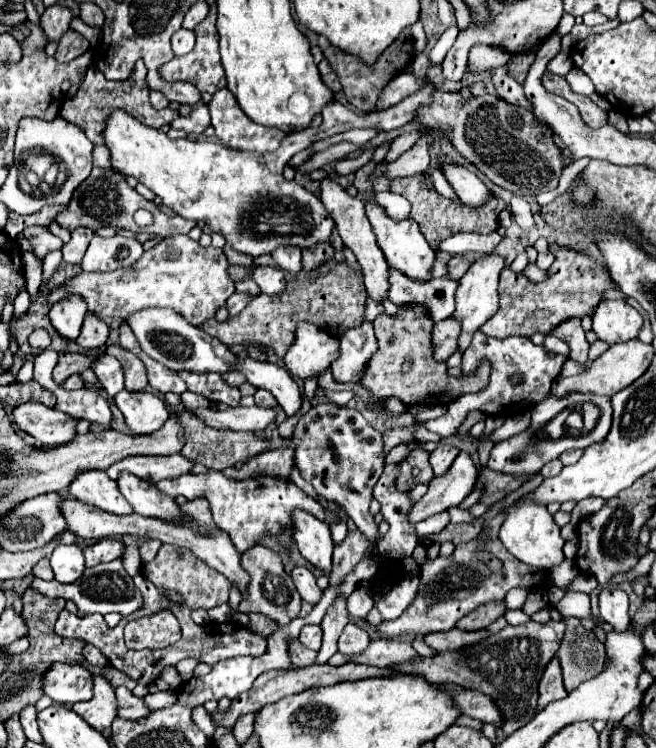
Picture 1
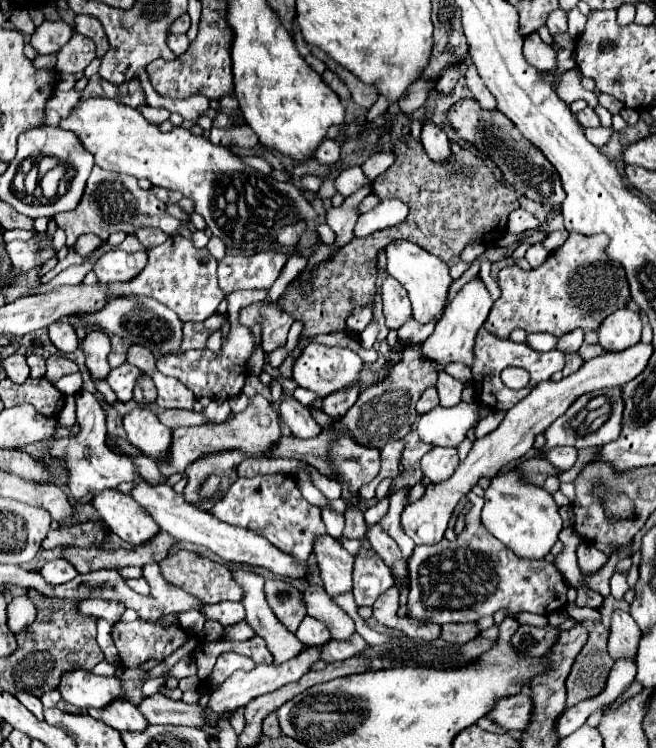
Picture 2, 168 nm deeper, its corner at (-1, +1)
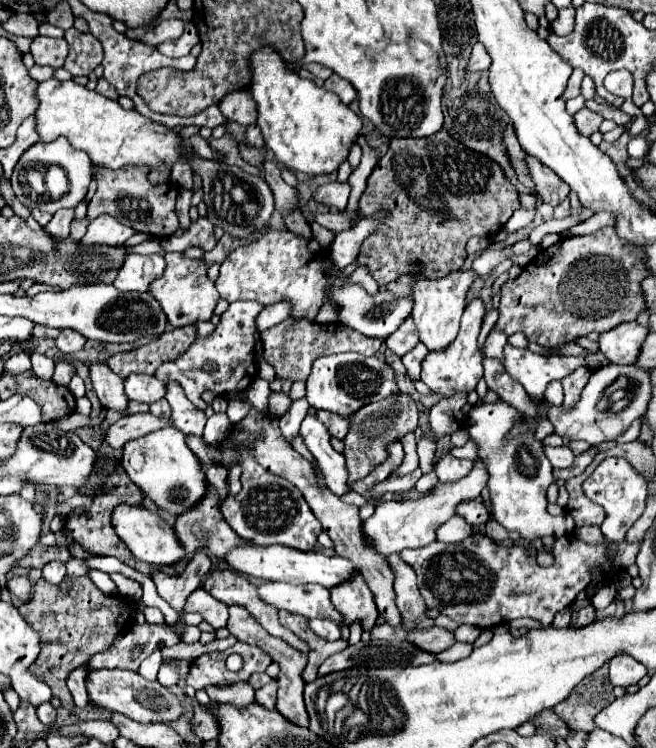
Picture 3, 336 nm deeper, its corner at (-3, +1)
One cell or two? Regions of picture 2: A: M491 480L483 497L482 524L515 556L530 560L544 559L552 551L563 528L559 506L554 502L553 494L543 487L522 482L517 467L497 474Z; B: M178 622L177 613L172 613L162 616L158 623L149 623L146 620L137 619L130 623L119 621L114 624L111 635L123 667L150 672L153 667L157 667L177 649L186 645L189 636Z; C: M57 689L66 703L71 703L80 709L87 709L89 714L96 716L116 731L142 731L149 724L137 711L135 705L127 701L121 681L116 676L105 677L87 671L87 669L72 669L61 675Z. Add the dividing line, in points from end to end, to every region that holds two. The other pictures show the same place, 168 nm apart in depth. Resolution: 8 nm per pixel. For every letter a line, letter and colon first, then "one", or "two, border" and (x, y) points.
A: one
B: one
C: two, border (124, 698), (114, 698), (101, 707), (91, 707), (88, 710)

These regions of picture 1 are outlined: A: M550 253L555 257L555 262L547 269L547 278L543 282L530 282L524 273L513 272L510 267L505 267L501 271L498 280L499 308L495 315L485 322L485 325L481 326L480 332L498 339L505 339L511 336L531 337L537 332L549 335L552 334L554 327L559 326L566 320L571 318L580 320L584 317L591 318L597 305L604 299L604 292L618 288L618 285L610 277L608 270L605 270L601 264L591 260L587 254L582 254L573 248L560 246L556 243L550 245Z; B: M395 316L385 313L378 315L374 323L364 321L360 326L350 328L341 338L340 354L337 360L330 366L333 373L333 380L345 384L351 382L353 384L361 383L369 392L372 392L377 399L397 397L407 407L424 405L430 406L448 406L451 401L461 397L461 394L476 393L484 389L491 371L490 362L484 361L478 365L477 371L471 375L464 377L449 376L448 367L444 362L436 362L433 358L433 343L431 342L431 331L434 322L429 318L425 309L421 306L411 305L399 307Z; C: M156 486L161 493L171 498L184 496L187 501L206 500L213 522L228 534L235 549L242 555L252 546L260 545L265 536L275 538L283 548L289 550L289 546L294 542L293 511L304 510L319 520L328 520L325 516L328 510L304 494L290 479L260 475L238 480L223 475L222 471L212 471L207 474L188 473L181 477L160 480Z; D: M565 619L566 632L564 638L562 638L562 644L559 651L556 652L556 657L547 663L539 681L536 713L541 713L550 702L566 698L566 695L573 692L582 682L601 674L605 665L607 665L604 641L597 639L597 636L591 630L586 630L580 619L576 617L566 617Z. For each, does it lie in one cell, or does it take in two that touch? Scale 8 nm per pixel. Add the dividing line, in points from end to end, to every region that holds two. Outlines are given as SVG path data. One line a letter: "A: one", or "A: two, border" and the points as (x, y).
A: one
B: two, border (374, 323), (373, 332), (377, 348), (369, 358), (360, 382)
C: one
D: two, border (557, 657), (561, 668), (563, 685), (568, 692)

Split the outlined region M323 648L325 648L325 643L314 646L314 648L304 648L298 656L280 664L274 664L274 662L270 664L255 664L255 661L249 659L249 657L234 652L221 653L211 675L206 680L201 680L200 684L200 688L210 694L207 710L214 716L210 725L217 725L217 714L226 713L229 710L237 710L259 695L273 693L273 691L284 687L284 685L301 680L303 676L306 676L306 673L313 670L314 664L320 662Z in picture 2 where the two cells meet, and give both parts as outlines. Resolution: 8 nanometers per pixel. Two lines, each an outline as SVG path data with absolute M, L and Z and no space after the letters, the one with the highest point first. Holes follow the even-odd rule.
M325 643L314 646L314 648L304 648L298 656L280 664L274 664L274 662L270 664L255 664L255 668L250 672L234 673L225 684L221 685L221 688L218 688L217 692L210 694L207 710L214 716L212 717L210 725L217 725L217 714L226 713L229 710L237 710L247 705L247 703L259 695L273 693L273 691L284 687L284 685L301 680L303 676L306 676L306 673L313 670L314 664L320 662L323 648L325 648Z
M224 652L218 657L213 671L206 680L201 680L200 688L208 694L217 692L229 677L236 672L250 672L255 668L255 661L234 652Z

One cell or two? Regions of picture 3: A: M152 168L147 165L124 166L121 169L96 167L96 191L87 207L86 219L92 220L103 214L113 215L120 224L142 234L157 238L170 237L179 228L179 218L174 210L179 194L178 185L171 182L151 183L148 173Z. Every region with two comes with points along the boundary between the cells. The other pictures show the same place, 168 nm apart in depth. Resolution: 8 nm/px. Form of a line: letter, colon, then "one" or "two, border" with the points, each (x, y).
A: one

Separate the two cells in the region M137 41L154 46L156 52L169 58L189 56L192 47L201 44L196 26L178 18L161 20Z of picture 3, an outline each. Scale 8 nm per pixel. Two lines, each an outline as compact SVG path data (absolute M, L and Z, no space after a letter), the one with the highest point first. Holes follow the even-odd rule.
M168 19L161 20L152 31L148 31L145 35L142 35L138 42L145 43L146 45L154 46L162 43L163 41L175 40L180 38L184 33L184 27L186 22L181 19Z
M186 22L184 33L175 40L163 41L156 45L156 52L169 58L182 58L189 56L194 45L201 44L199 33L192 22Z

